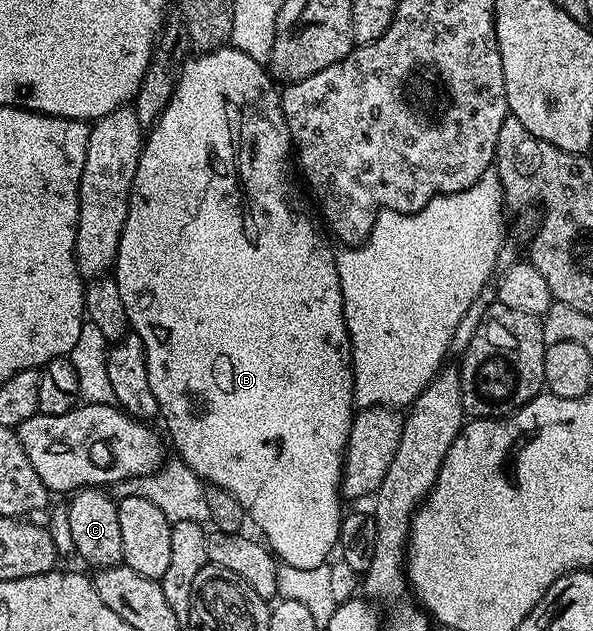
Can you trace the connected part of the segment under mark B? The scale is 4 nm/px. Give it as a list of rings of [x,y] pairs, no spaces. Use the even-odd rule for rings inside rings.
[[[232,46],[195,54],[186,61],[179,71],[175,93],[143,141],[143,153],[137,162],[137,174],[131,187],[129,210],[121,230],[113,279],[117,282],[117,290],[121,290],[121,300],[125,302],[130,331],[137,332],[143,343],[149,386],[157,397],[159,416],[167,423],[167,432],[179,451],[176,452],[178,459],[186,462],[189,470],[196,472],[200,480],[215,484],[221,490],[229,490],[229,494],[241,502],[246,519],[259,527],[258,535],[283,564],[290,564],[297,570],[313,570],[324,567],[328,563],[327,555],[336,551],[339,526],[345,515],[345,508],[339,505],[339,500],[343,451],[347,448],[355,408],[351,339],[347,333],[347,320],[343,317],[336,249],[331,249],[332,241],[325,235],[324,229],[315,225],[287,169],[287,155],[292,155],[293,145],[283,117],[281,92],[275,87],[276,81],[262,63]]]

